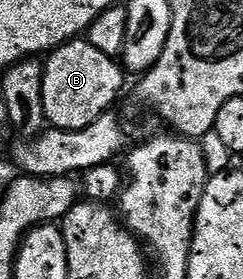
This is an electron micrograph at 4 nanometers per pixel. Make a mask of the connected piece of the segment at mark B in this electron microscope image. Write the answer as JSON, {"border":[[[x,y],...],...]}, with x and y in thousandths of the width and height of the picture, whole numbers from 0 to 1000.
{"border":[[[313,136],[230,172],[189,204],[177,233],[185,308],[185,409],[198,448],[251,466],[333,466],[399,423],[461,398],[473,355],[506,315],[514,247],[486,211],[416,194],[370,140]]]}

